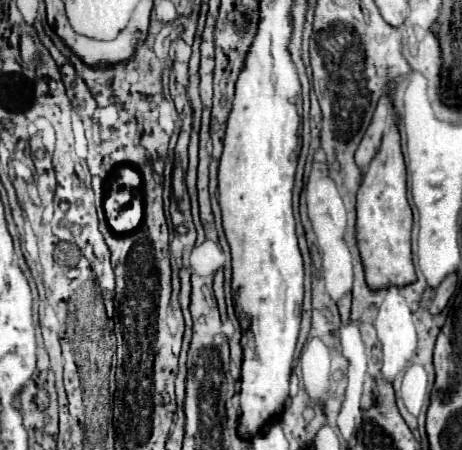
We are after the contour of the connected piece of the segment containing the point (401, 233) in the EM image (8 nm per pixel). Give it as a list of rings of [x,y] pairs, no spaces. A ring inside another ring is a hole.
[[[392,123],[390,131],[382,137],[382,145],[372,163],[364,169],[364,181],[358,189],[356,237],[370,289],[390,287],[392,283],[402,287],[416,281],[410,253],[410,233],[414,217],[406,193],[406,165],[402,157],[400,131],[398,125]]]

